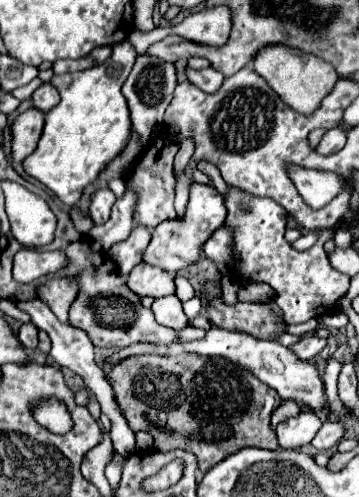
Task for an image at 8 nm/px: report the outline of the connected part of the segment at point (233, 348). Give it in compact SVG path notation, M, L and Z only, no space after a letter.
M210 328L206 332L206 338L200 342L184 344L186 352L196 352L204 356L222 356L228 358L244 368L248 368L256 378L260 378L266 386L274 388L282 400L294 400L296 404L304 404L308 410L322 410L326 404L324 396L324 384L318 374L318 368L310 362L298 360L294 352L278 342L258 340L254 336L248 336L244 332L230 332L224 328Z

